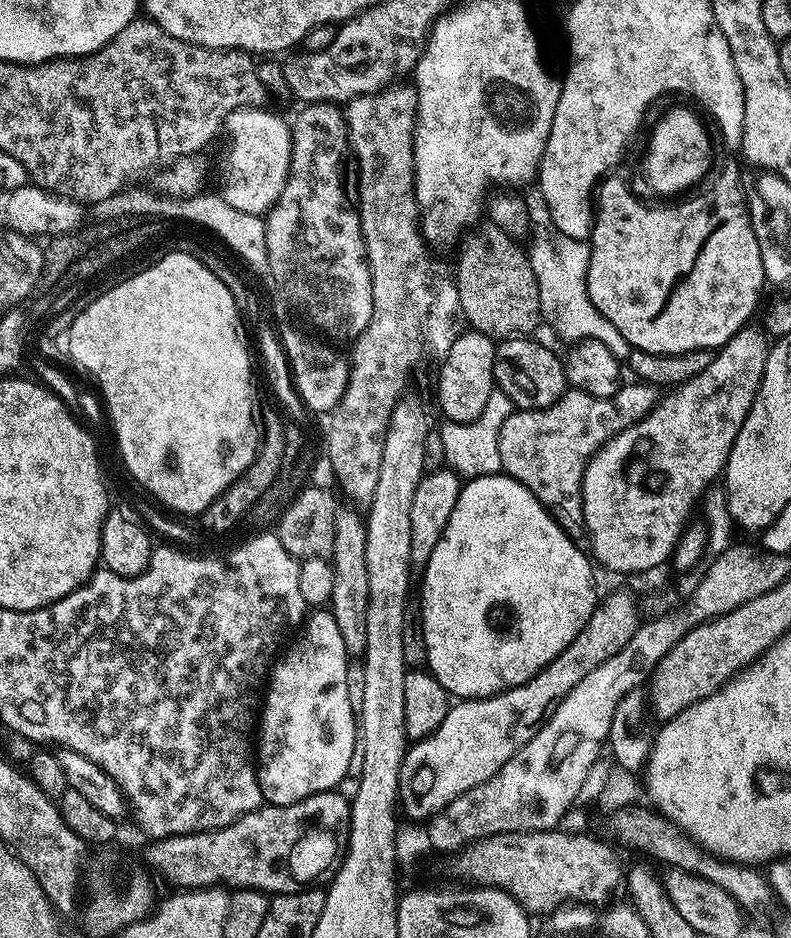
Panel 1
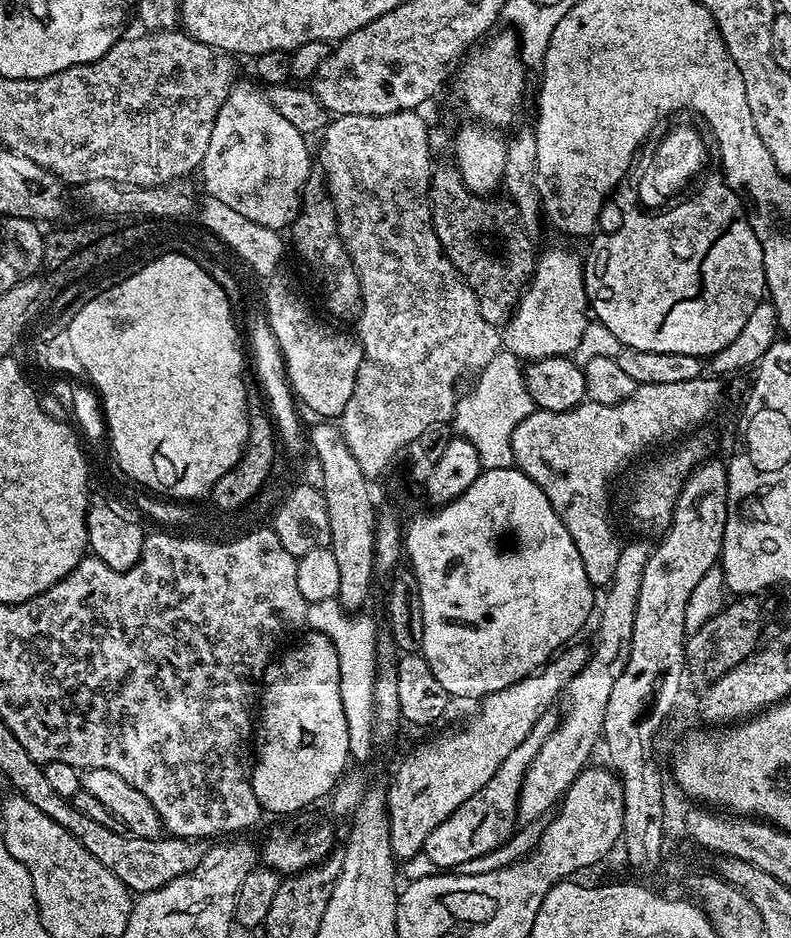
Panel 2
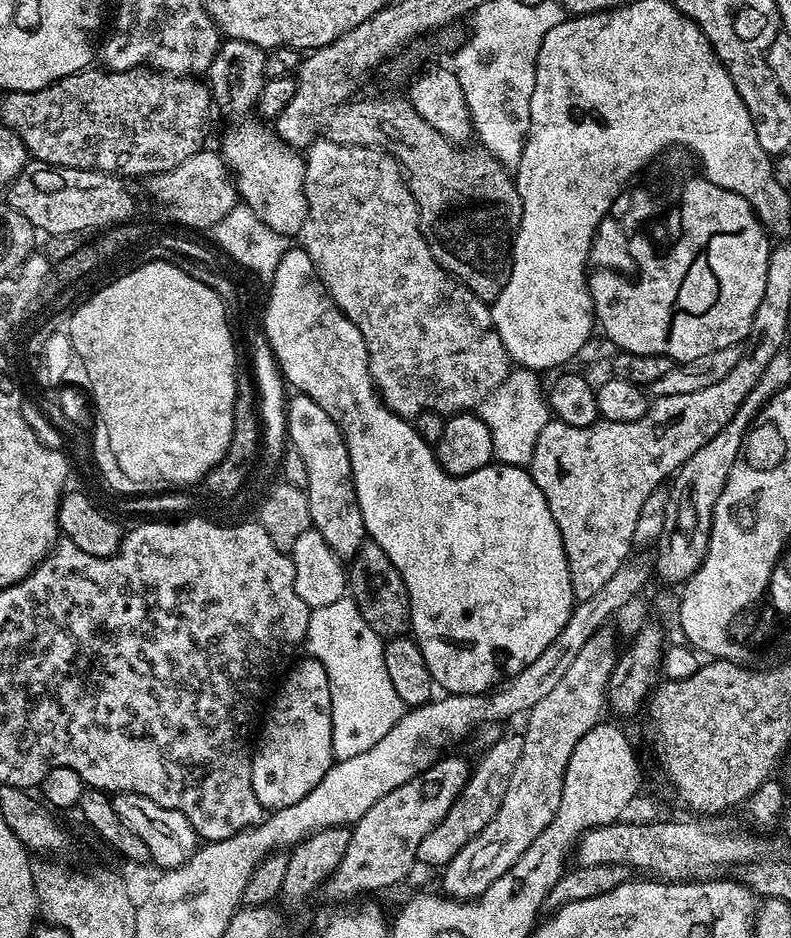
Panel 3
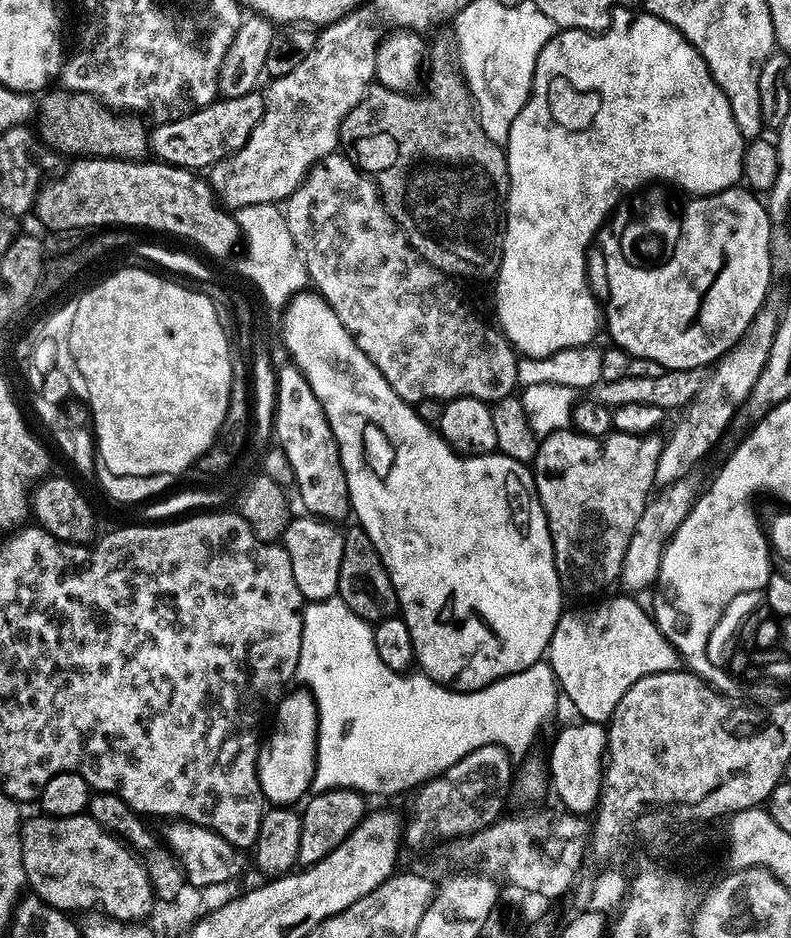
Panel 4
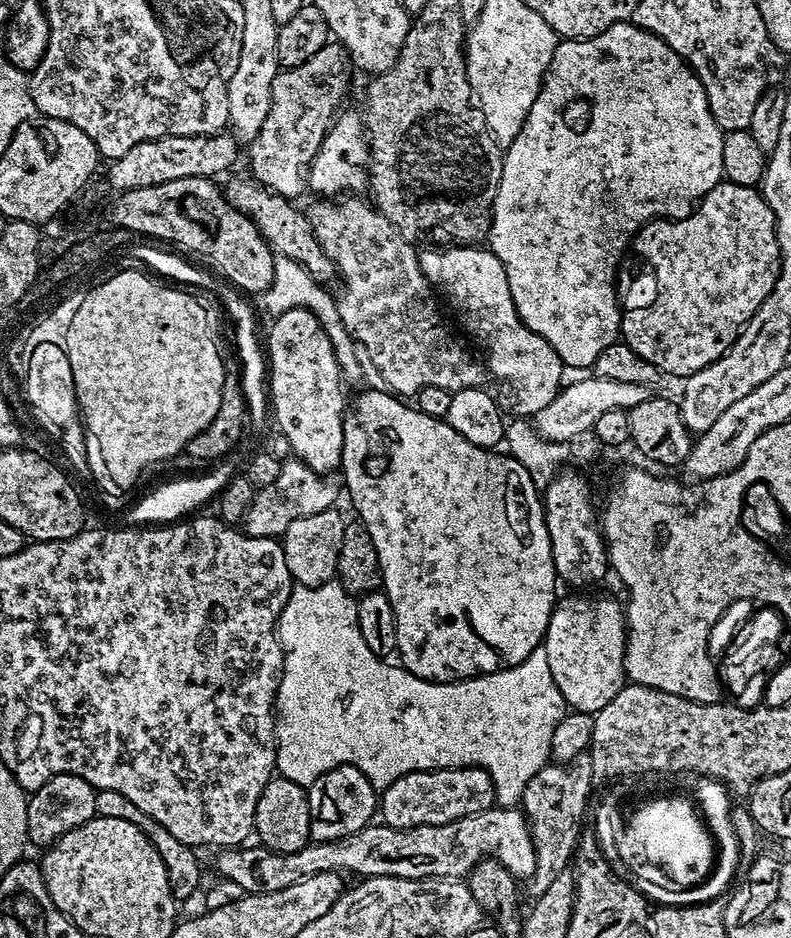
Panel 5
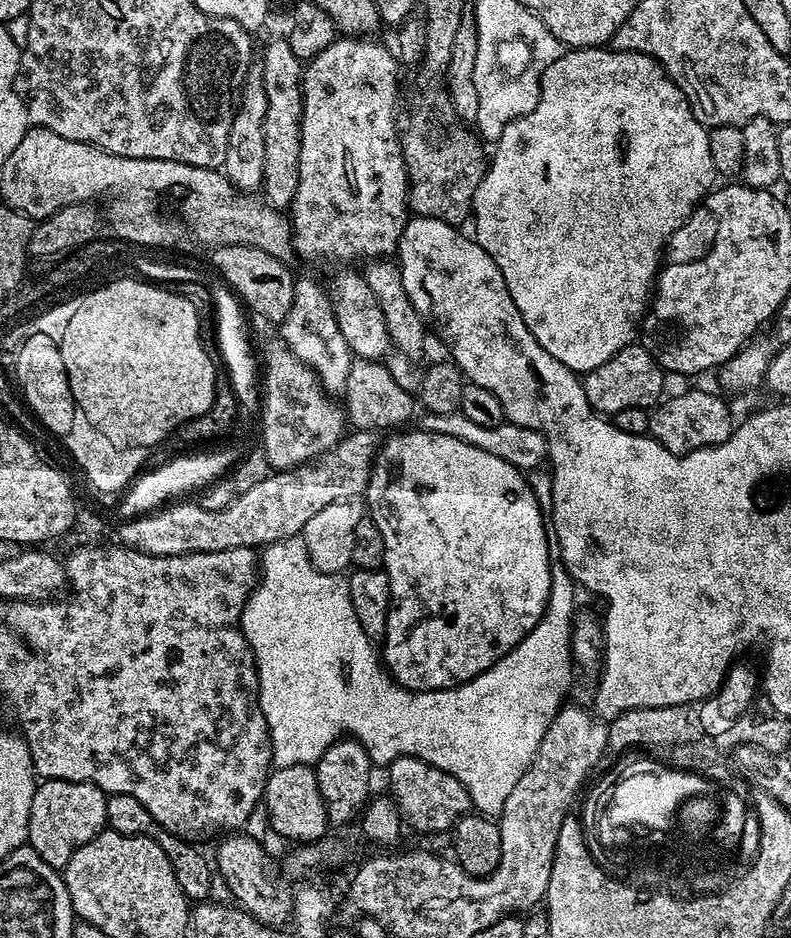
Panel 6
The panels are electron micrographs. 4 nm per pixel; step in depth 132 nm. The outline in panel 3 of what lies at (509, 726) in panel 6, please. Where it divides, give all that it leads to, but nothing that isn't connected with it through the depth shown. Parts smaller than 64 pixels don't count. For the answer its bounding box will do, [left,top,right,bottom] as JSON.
[306,598,406,760]

